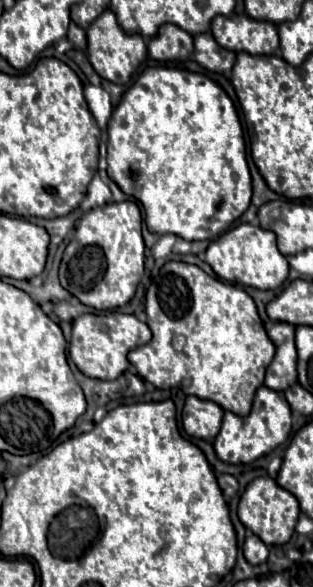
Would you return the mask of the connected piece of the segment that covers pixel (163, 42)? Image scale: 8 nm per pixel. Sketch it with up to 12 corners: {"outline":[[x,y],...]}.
{"outline":[[163,24],[147,42],[159,62],[185,60],[193,36]]}

